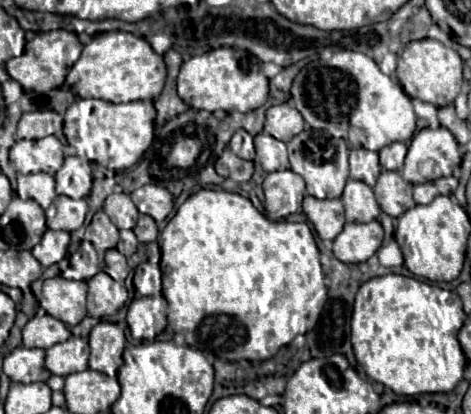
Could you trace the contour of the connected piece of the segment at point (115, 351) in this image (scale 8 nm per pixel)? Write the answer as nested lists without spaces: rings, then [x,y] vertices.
[[[98,322],[90,332],[90,368],[116,378],[124,344],[124,332],[114,322]]]

